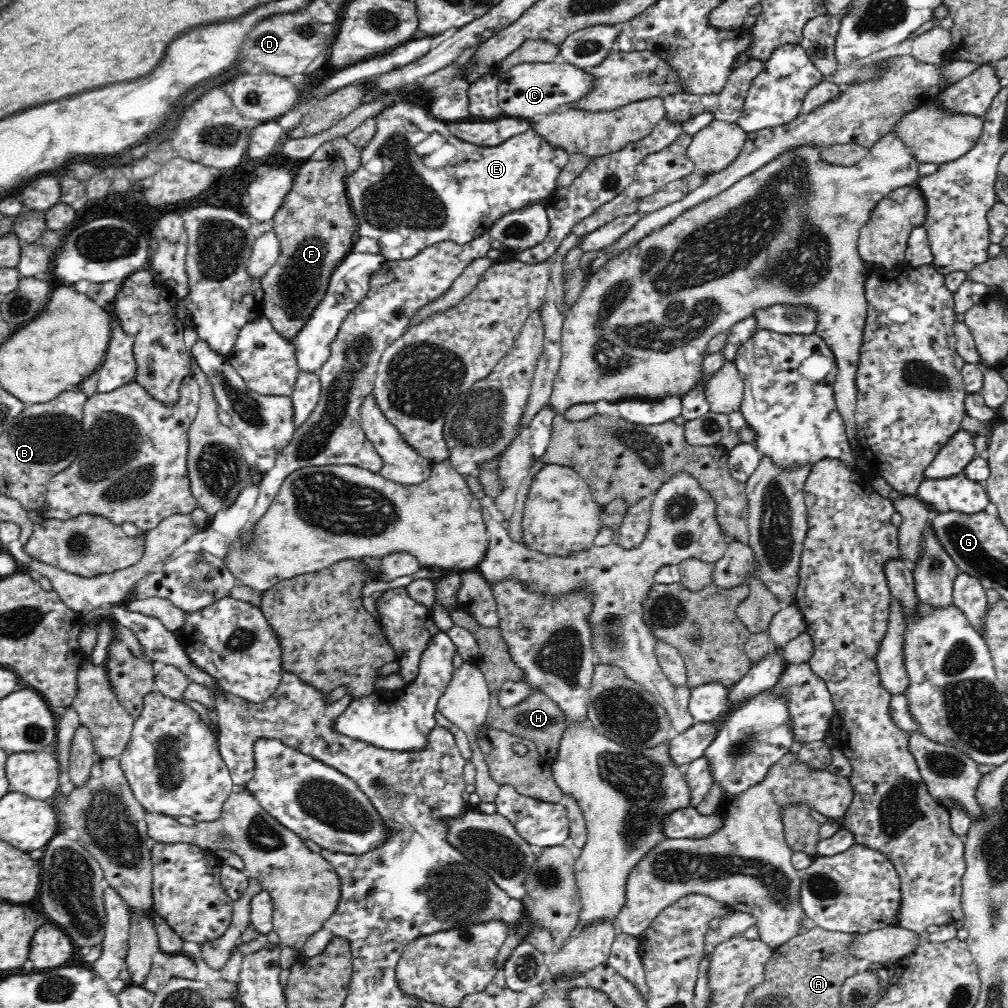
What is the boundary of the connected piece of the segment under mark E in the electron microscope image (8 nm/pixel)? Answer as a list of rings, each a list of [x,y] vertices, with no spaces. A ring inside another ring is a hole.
[[[401,101],[382,109],[374,120],[376,132],[372,140],[359,150],[359,165],[352,172],[347,172],[344,184],[349,207],[357,222],[358,236],[373,238],[387,260],[408,260],[421,248],[436,241],[470,242],[486,233],[496,220],[510,211],[544,202],[547,197],[552,199],[558,176],[568,162],[567,152],[549,146],[532,127],[498,146],[480,147],[450,134],[448,122],[432,118],[426,105]],[[434,132],[440,140],[436,140],[436,144],[428,144],[432,152],[424,152],[424,156],[420,156],[424,140]]]

